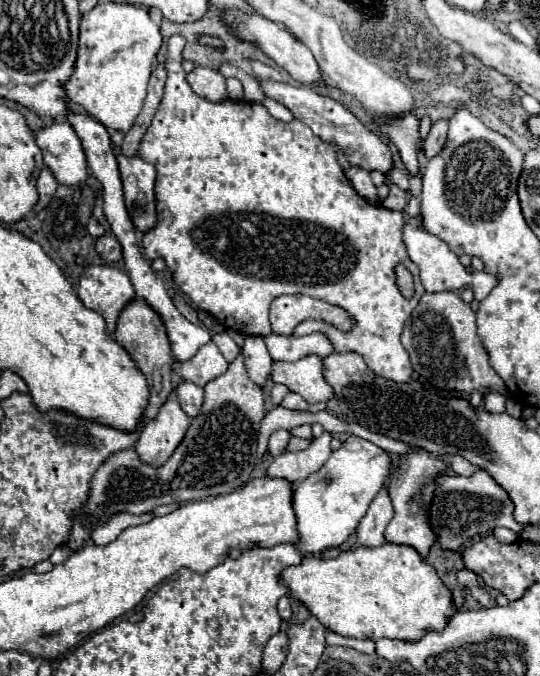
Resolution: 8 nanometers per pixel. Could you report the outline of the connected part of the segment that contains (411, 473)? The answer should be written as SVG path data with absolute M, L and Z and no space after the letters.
M414 450L408 456L400 458L396 474L390 476L390 500L394 506L394 518L386 528L386 540L392 544L406 544L418 550L418 554L424 558L428 556L430 546L434 544L432 530L428 526L428 504L434 496L434 478L440 476L446 464L434 456L430 456L424 450Z

